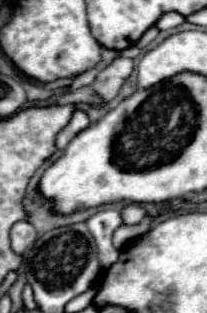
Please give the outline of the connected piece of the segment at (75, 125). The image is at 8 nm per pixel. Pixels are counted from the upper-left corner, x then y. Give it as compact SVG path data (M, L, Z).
M75 111L73 117L71 117L71 121L69 121L69 125L65 129L61 129L59 135L57 135L57 149L63 151L67 147L67 143L69 143L69 139L73 139L85 127L89 127L89 123L91 121L89 121L89 117L87 117L85 111Z

